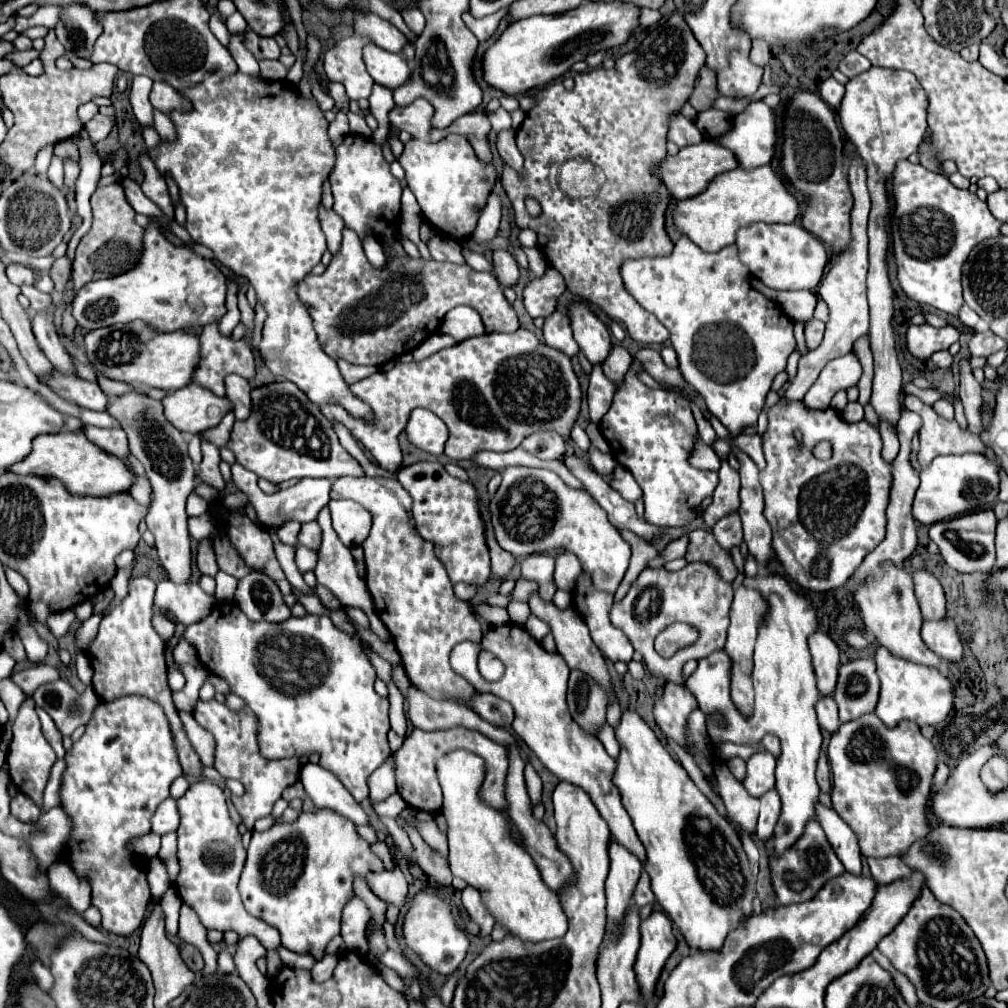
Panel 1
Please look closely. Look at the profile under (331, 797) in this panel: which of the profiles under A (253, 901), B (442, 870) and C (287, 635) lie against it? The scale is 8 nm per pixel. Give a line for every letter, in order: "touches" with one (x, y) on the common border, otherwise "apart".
A: touches (339, 814)
B: apart
C: touches (340, 781)

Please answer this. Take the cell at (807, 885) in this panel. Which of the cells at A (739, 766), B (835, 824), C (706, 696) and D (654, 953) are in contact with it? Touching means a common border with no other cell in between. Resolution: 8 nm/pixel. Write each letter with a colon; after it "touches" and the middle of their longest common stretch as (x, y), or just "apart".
A: apart
B: touches (831, 845)
C: touches (783, 853)
D: apart

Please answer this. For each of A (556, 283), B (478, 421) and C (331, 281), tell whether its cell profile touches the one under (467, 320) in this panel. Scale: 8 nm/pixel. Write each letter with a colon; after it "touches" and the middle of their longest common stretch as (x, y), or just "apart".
A: apart
B: touches (471, 337)
C: touches (467, 306)

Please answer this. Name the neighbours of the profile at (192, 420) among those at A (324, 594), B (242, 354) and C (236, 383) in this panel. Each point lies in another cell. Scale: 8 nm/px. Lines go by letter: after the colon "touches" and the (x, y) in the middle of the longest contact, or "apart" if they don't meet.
A: apart
B: touches (208, 389)
C: touches (229, 401)

